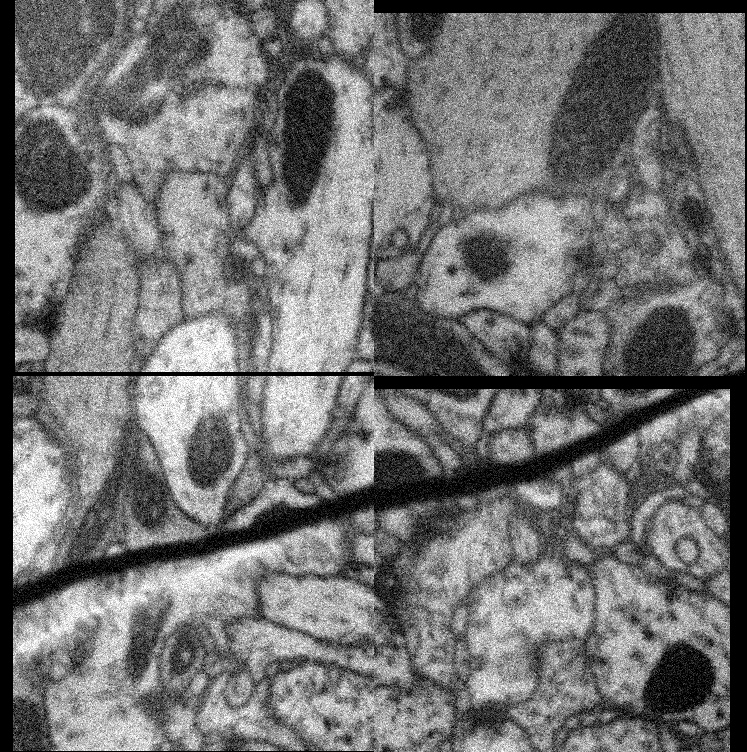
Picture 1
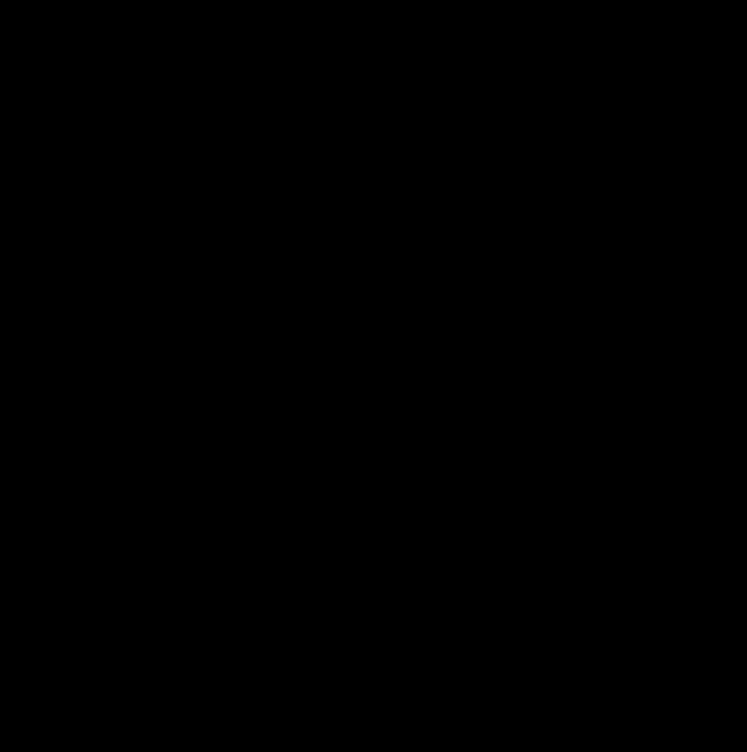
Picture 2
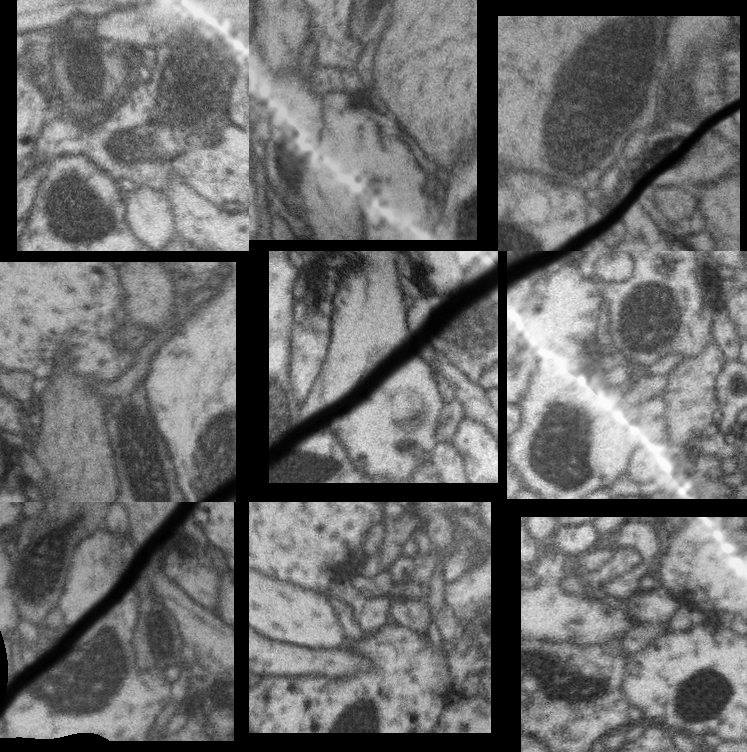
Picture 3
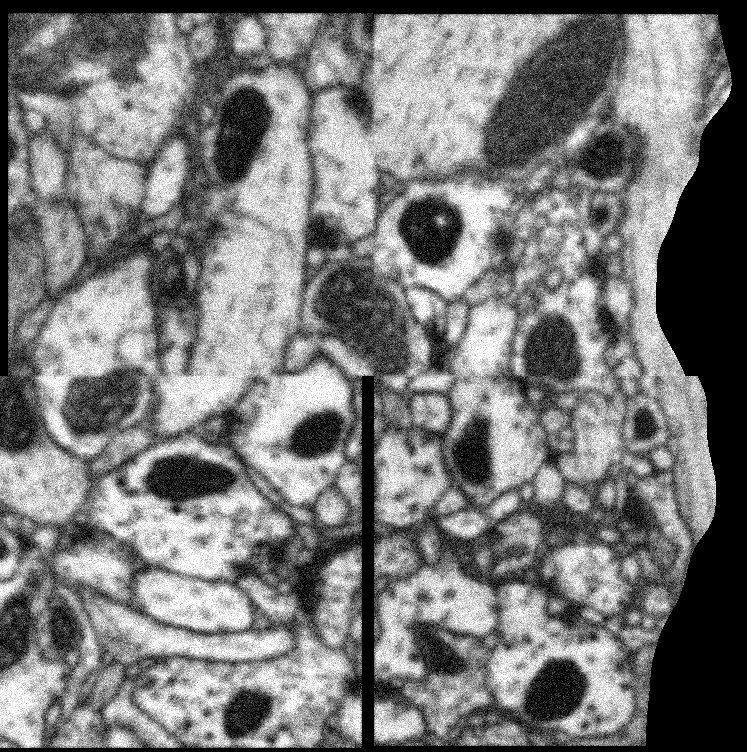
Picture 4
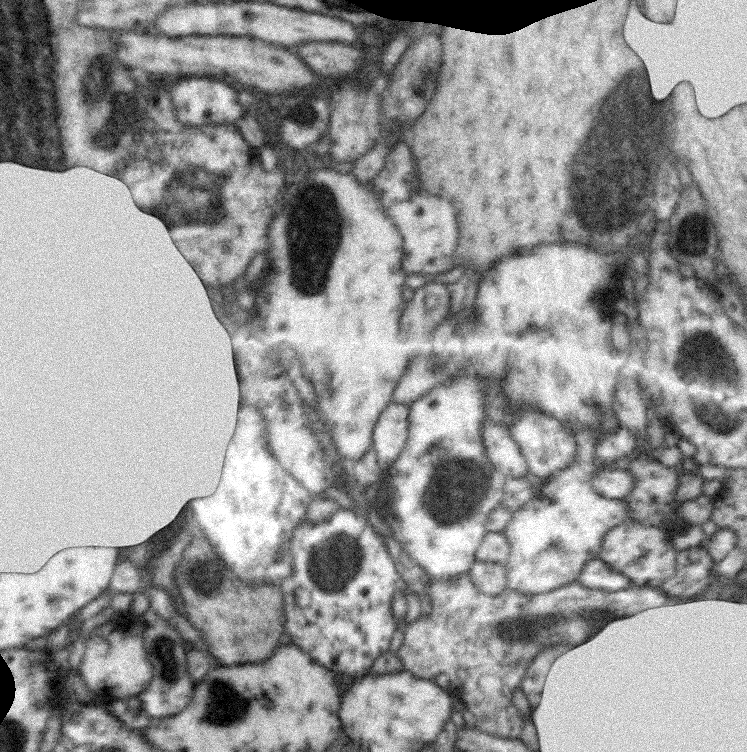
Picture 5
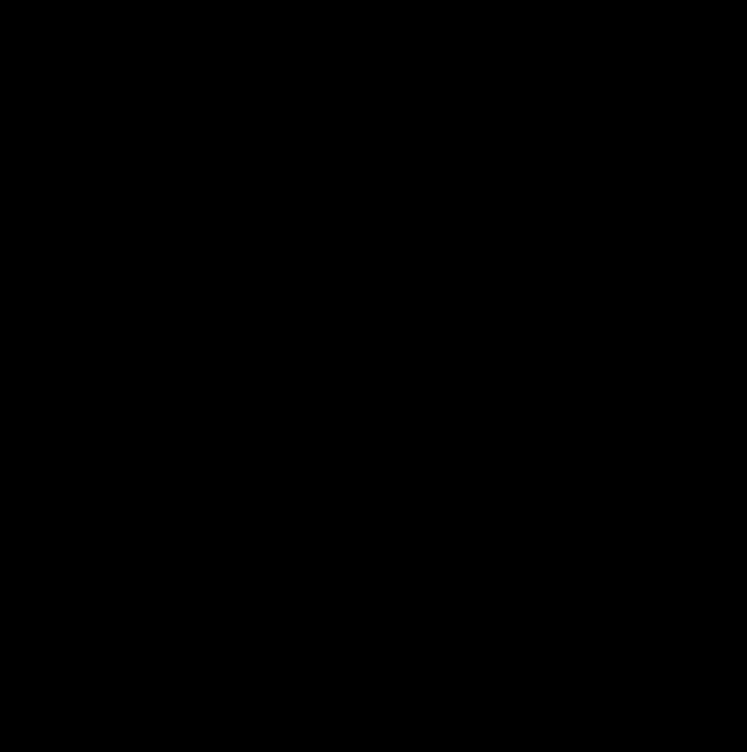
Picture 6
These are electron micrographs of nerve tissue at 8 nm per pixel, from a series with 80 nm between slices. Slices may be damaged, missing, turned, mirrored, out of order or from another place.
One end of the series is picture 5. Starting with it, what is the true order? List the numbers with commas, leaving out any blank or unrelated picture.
5, 1, 4, 3

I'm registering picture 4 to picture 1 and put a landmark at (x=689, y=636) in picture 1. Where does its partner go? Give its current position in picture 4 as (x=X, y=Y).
(x=571, y=653)

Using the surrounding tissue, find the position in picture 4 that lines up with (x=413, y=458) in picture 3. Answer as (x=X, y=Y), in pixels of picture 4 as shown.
(x=316, y=475)

